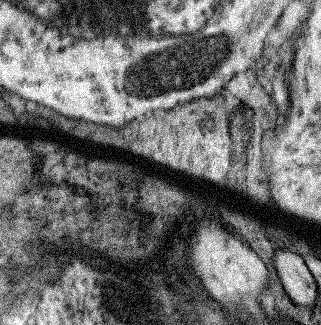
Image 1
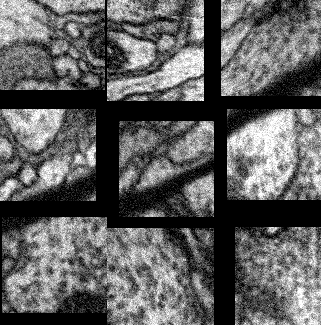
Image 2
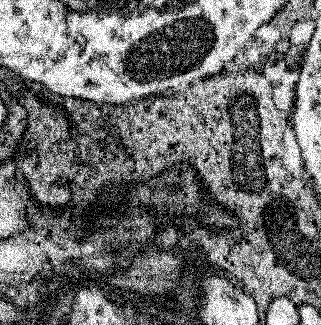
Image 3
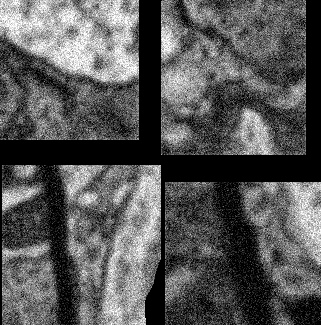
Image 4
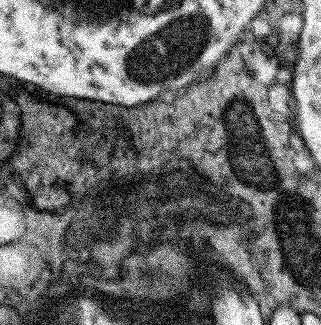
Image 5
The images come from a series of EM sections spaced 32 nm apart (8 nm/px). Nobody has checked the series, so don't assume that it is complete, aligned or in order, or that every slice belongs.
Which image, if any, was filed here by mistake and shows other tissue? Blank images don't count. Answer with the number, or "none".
2

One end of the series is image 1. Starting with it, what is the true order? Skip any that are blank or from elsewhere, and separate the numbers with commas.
1, 4, 3, 5

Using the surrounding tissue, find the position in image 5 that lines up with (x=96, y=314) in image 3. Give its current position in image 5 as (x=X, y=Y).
(x=92, y=321)

